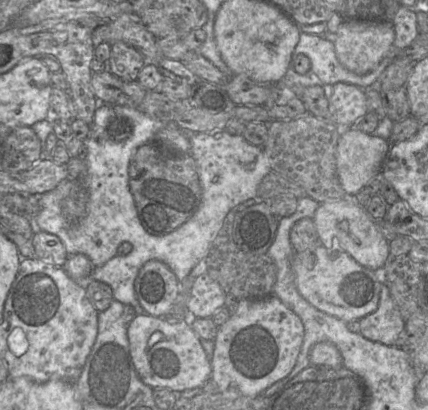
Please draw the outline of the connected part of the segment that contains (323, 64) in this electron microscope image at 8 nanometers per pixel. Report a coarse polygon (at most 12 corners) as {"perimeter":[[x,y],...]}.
{"perimeter":[[300,32],[287,72],[301,53],[325,85],[345,82],[362,89],[377,85],[395,58],[388,54],[359,75],[340,64],[334,43]]}

